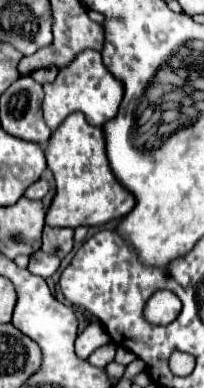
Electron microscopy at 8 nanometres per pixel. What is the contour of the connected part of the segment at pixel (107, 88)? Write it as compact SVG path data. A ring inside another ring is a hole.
M91 49L79 53L77 59L71 65L67 65L65 69L61 69L57 79L53 83L43 85L43 89L45 89L45 99L43 99L45 123L53 131L65 121L67 115L71 115L75 111L85 113L85 117L91 125L101 127L117 115L121 99L123 99L123 83L107 71L101 55Z

